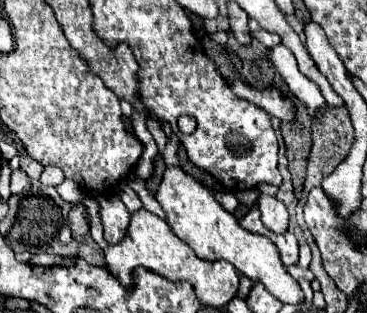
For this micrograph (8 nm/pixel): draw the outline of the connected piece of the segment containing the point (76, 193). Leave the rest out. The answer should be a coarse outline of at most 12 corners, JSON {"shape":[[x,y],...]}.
{"shape":[[64,180],[56,190],[70,204],[84,198],[74,180]]}

